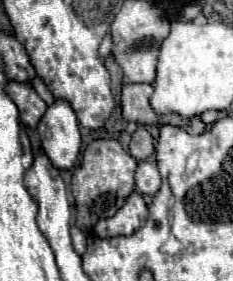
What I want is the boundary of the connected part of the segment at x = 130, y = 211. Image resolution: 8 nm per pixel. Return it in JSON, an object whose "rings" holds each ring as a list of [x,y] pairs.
{"rings":[[[130,193],[130,197],[126,199],[124,207],[110,219],[102,219],[96,225],[94,235],[96,237],[116,237],[116,235],[132,235],[134,231],[138,231],[148,217],[148,207],[142,199],[140,193]]]}

